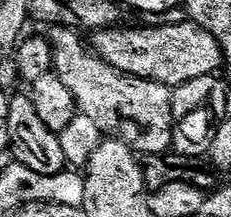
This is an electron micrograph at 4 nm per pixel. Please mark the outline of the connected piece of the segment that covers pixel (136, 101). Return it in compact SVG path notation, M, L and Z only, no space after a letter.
M58 28L53 32L55 34L52 35L52 70L74 97L79 115L91 119L99 126L103 135L129 146L135 155L167 153L174 145L174 113L172 112L174 96L171 87L112 68L103 58L98 57L87 43L87 47L82 43L83 35L73 28Z

